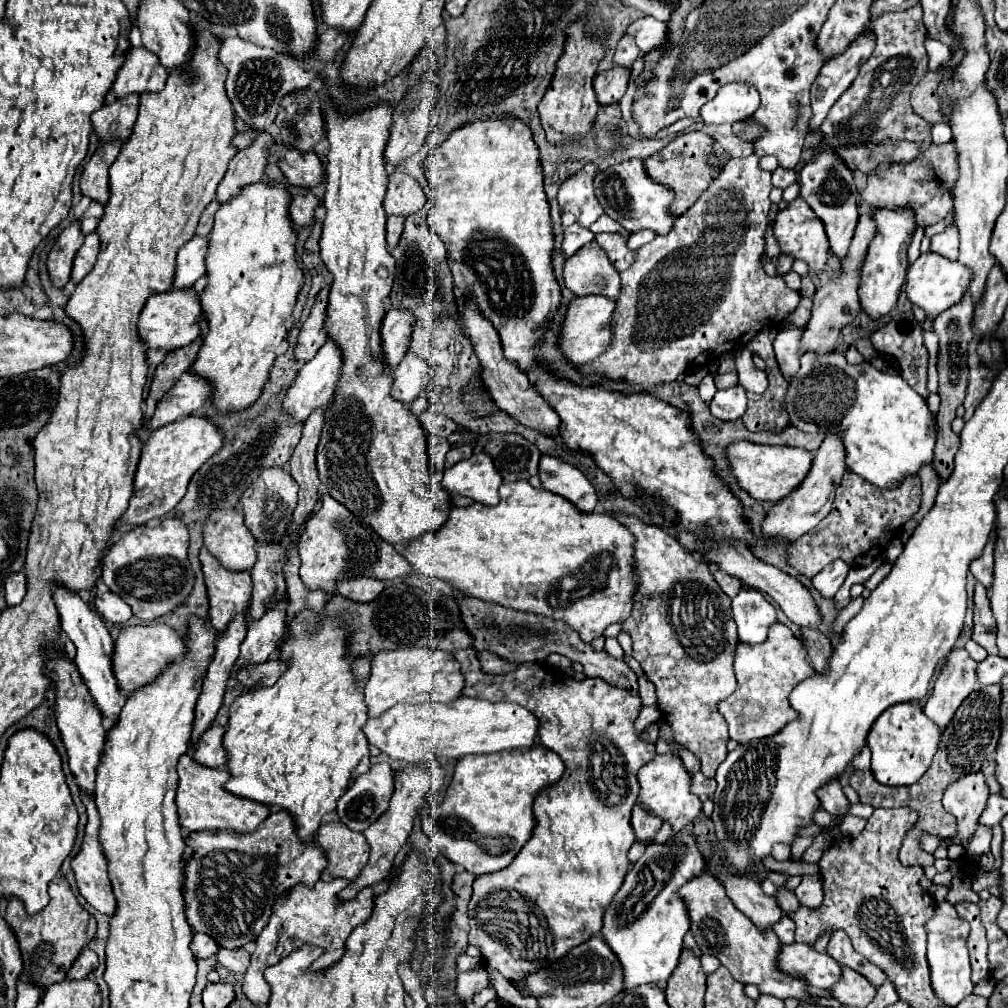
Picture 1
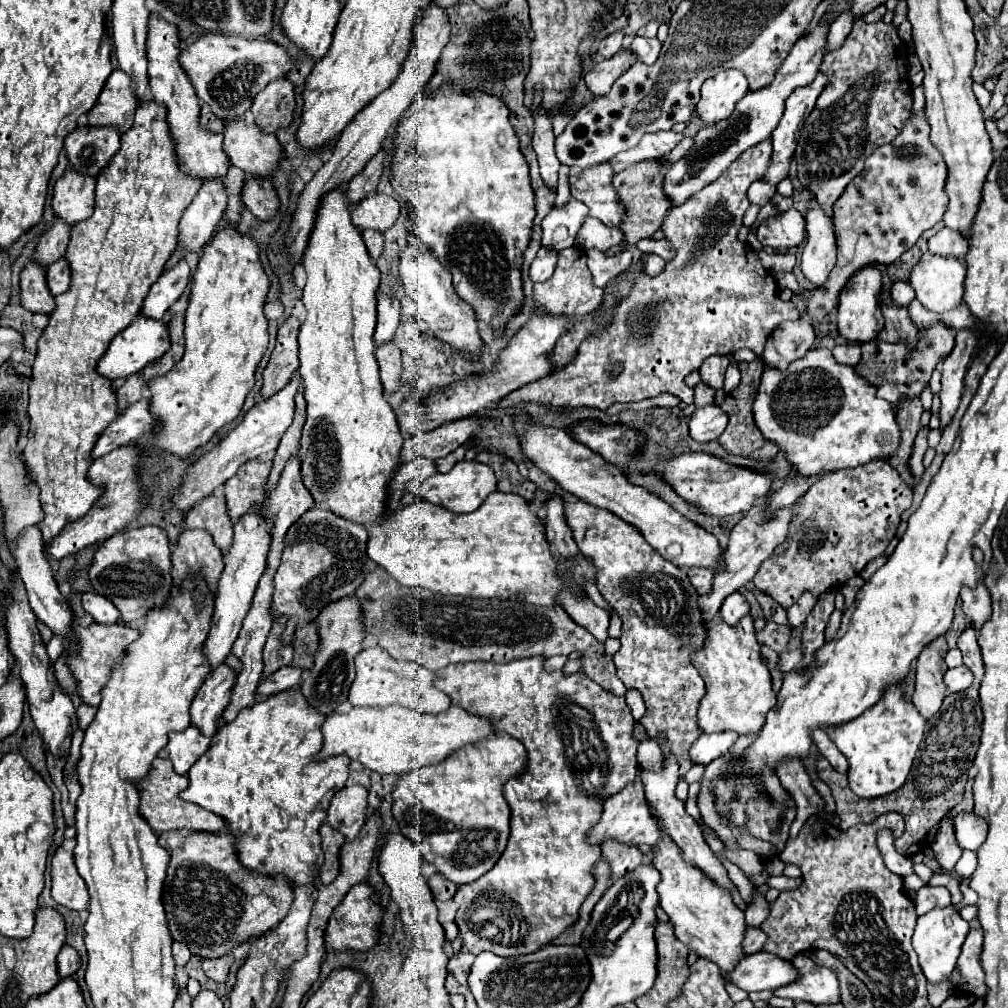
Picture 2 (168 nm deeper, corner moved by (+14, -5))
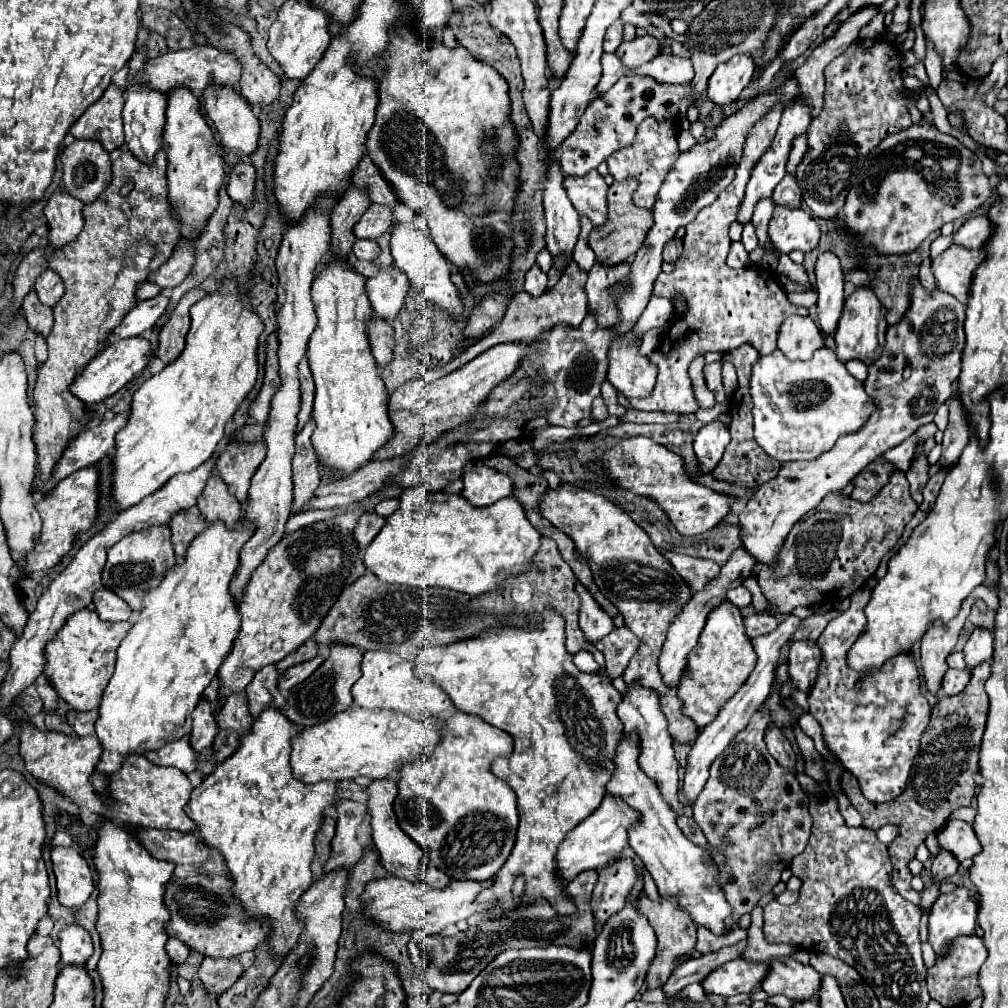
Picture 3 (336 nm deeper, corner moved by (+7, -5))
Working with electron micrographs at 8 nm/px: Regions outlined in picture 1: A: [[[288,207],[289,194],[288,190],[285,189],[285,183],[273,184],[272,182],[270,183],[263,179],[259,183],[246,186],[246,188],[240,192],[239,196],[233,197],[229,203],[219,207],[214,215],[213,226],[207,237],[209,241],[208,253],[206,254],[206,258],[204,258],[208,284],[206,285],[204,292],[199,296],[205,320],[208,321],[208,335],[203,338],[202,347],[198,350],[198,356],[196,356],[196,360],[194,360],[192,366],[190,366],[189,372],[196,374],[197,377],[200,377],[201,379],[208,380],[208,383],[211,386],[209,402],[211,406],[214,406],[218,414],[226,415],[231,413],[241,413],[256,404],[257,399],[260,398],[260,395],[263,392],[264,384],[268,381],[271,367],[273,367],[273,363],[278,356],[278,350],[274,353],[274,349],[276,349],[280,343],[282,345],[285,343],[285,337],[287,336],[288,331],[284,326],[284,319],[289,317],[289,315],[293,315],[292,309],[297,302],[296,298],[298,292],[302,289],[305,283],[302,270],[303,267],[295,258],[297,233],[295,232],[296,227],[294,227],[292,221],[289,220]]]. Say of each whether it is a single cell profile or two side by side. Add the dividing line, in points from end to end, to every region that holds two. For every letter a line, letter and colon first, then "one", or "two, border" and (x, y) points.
A: one

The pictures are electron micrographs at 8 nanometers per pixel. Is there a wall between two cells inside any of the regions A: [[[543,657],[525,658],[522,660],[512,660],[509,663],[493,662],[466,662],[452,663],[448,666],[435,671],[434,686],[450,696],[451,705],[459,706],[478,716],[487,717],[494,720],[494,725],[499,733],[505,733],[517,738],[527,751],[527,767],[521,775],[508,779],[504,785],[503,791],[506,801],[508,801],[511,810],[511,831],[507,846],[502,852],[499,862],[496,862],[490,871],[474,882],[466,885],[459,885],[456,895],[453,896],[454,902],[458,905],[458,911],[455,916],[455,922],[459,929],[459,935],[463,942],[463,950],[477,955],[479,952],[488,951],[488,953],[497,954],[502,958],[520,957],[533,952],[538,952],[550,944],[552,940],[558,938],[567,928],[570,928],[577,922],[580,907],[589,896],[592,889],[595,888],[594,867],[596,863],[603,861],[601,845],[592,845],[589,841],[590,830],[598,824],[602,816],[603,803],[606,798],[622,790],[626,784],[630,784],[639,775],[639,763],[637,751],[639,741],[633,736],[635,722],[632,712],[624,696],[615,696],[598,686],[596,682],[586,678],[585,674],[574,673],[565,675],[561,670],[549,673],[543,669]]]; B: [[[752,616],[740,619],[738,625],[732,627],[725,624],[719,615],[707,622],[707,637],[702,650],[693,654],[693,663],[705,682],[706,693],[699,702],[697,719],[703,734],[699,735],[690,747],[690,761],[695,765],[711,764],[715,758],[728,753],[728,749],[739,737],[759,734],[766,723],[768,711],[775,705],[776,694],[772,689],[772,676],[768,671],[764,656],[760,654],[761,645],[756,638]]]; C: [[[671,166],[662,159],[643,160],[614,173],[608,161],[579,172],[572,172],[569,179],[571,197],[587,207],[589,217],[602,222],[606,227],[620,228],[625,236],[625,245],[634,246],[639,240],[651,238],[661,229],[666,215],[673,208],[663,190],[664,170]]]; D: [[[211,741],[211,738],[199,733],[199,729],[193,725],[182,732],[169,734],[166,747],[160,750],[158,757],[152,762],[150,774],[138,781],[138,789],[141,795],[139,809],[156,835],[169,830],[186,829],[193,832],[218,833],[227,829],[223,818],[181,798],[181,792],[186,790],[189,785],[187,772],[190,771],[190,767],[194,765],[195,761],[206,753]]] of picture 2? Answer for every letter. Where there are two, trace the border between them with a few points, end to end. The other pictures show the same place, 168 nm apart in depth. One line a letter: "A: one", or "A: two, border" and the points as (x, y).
A: one
B: two, border (703, 733), (732, 730), (739, 736)
C: two, border (615, 174), (611, 183), (617, 193), (617, 198), (626, 209), (619, 227)
D: two, border (158, 757), (165, 758), (178, 773), (186, 775)

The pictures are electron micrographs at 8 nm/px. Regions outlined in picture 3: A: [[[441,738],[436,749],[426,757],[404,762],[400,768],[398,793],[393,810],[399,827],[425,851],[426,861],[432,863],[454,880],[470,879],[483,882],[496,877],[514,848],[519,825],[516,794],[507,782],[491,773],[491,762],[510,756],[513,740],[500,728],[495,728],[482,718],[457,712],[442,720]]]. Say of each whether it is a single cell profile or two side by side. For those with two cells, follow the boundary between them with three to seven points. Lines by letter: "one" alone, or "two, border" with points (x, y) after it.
A: one

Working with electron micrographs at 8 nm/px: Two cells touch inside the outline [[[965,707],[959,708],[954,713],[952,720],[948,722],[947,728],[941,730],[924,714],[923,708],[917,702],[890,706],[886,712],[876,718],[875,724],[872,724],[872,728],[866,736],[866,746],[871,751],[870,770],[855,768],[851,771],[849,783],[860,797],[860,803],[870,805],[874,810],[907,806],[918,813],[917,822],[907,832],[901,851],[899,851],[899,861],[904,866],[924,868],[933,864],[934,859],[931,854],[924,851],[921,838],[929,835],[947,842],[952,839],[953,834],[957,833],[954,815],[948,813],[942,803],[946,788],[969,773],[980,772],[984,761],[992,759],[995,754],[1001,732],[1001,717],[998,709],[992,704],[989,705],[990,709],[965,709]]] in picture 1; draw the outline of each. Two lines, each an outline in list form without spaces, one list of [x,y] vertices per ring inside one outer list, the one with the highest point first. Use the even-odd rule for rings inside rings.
[[[917,702],[890,706],[868,731],[866,746],[871,751],[870,770],[881,785],[899,787],[914,785],[930,768],[938,749],[941,729],[924,714]]]
[[[992,704],[990,709],[965,709],[959,708],[947,728],[941,730],[938,749],[932,760],[930,768],[914,785],[887,786],[881,785],[874,779],[871,770],[853,769],[849,783],[860,797],[860,803],[870,805],[874,810],[878,808],[897,808],[907,806],[915,809],[919,817],[912,829],[907,832],[899,851],[899,861],[904,866],[920,866],[922,868],[933,864],[933,857],[926,853],[921,844],[924,835],[940,838],[944,842],[952,839],[957,833],[957,823],[954,815],[948,813],[943,807],[942,798],[946,788],[955,784],[961,777],[969,773],[981,771],[985,760],[992,759],[995,754],[997,742],[1001,732],[1001,717],[998,709]]]

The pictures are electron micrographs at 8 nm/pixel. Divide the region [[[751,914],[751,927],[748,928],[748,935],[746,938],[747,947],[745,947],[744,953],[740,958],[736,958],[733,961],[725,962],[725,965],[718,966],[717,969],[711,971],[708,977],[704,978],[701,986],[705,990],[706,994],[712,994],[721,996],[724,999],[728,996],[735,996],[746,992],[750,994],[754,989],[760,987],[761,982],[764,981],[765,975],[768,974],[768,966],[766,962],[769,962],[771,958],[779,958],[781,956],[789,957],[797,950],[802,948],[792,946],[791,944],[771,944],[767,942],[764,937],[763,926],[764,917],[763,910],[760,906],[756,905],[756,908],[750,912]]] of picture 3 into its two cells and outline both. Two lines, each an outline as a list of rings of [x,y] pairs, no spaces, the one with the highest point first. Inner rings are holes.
[[[756,905],[756,908],[750,914],[752,918],[751,927],[748,928],[746,938],[747,947],[745,947],[744,953],[740,956],[742,960],[751,963],[766,963],[771,958],[789,957],[797,950],[802,950],[802,948],[792,946],[791,944],[781,943],[774,945],[767,942],[763,932],[764,917],[762,908]]]
[[[740,957],[718,966],[700,983],[706,994],[721,996],[725,999],[741,992],[750,994],[760,987],[767,974],[767,963],[751,963]]]

